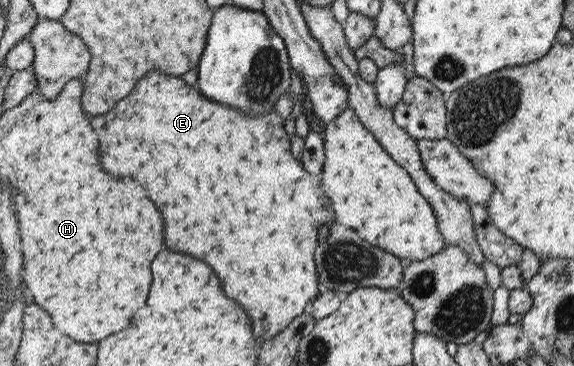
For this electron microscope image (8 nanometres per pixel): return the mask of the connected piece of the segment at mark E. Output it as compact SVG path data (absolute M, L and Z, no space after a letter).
M147 73L145 79L137 81L137 85L129 93L129 97L123 97L121 101L117 101L117 105L113 105L109 113L105 113L103 116L90 117L90 125L99 137L101 169L111 177L133 177L133 171L135 171L135 181L145 189L147 199L153 201L157 211L163 215L163 237L167 241L165 247L169 251L185 253L193 259L199 259L205 265L209 265L211 269L215 269L213 273L219 279L225 297L229 297L233 303L237 303L245 311L245 315L249 317L251 333L255 335L255 339L259 339L263 335L264 340L267 340L273 335L277 335L279 331L283 331L289 321L303 312L307 301L311 301L320 293L317 289L317 271L315 271L313 261L313 250L318 244L315 235L317 235L317 225L331 221L333 213L331 213L327 197L323 195L323 191L317 185L319 179L309 177L301 169L301 163L295 161L287 153L289 139L287 139L283 125L281 125L279 117L275 115L275 111L265 113L261 117L245 117L233 109L225 109L217 103L203 101L203 97L195 89L183 85L183 81L177 77L169 77L169 75L161 75L161 73Z

